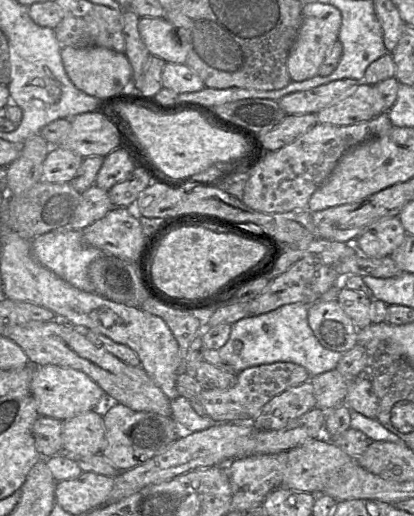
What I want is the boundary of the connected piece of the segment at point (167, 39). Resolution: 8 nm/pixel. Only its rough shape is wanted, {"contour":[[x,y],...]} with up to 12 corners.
{"contour":[[140,17],[151,56],[185,64],[187,47],[165,17]]}

